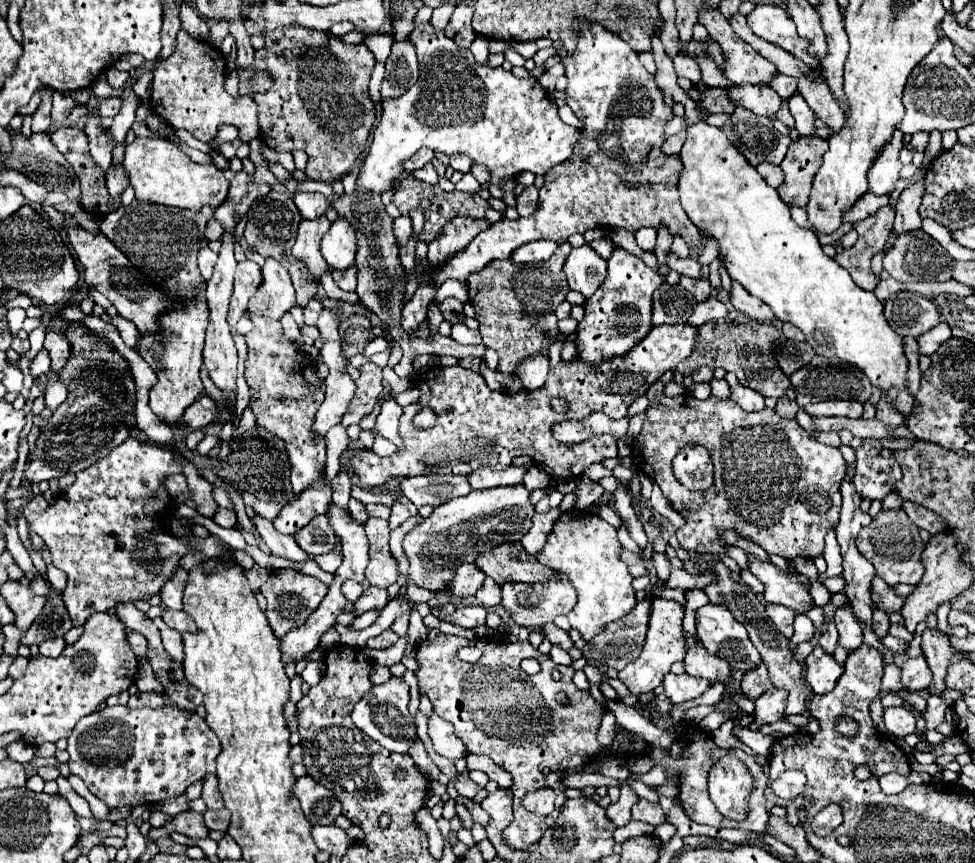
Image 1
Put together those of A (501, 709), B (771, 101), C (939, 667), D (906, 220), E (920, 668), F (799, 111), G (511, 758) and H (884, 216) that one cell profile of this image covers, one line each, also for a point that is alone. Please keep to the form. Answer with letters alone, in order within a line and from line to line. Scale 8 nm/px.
A G
B
C
D
E
F
H

